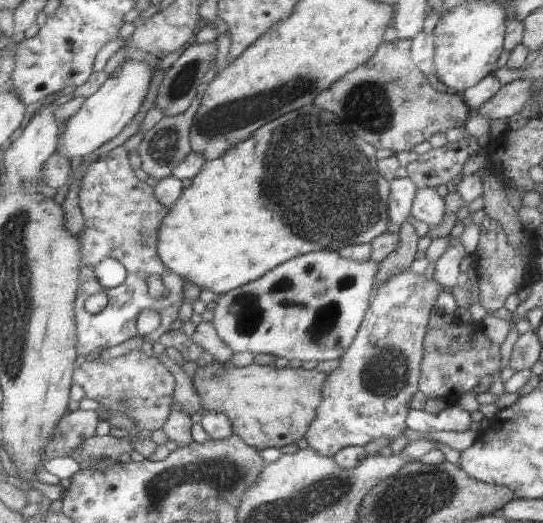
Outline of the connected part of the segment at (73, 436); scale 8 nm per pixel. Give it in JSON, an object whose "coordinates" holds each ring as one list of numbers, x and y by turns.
{"coordinates":[[72,411,59,424,54,439,44,447,44,458,64,457,72,455,78,446,94,437,101,425,100,413,94,411]]}

